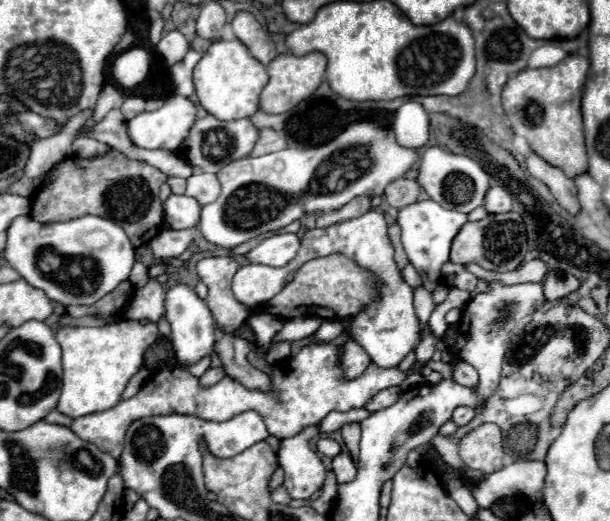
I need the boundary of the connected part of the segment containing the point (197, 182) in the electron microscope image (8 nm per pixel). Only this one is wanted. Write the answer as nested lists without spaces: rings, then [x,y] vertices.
[[[200,173],[192,175],[188,179],[188,189],[186,195],[194,197],[200,205],[208,205],[218,199],[220,195],[220,181],[216,179],[214,173]]]

